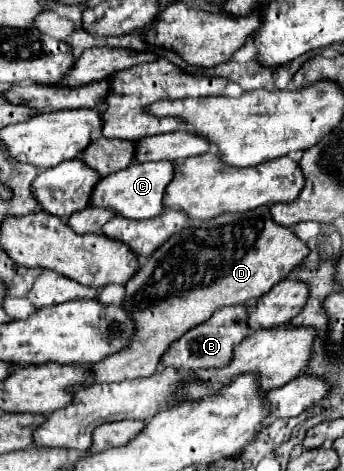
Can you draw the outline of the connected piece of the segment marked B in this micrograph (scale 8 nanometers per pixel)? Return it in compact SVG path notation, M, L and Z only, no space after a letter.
M236 305L236 307L224 307L218 309L208 321L192 327L188 333L184 333L162 357L162 365L172 365L178 369L194 371L194 369L220 369L230 365L234 357L234 347L240 345L248 335L250 335L250 325L248 325L248 307L246 305Z

